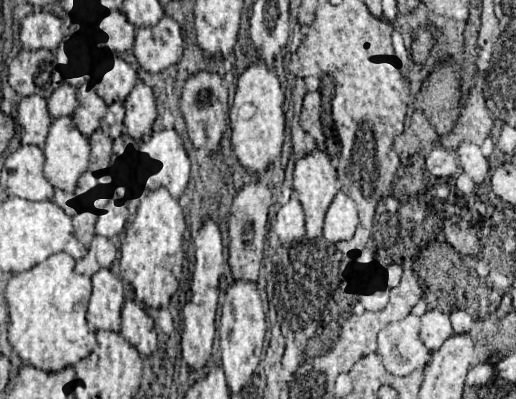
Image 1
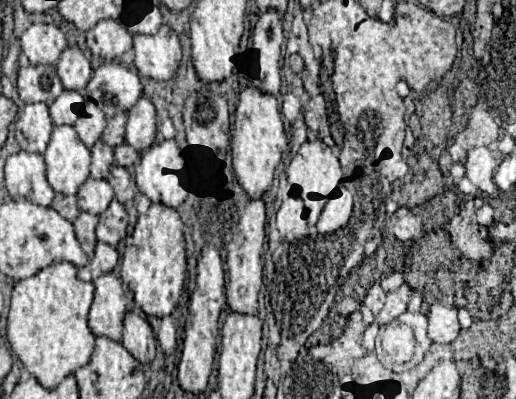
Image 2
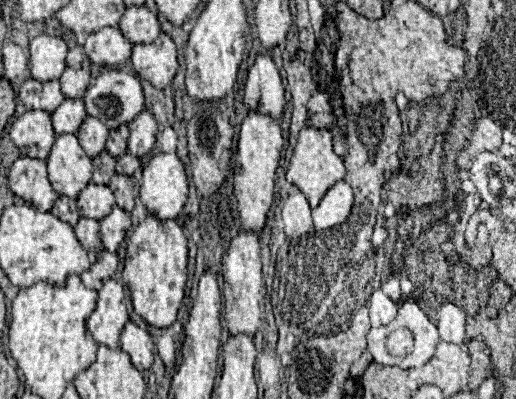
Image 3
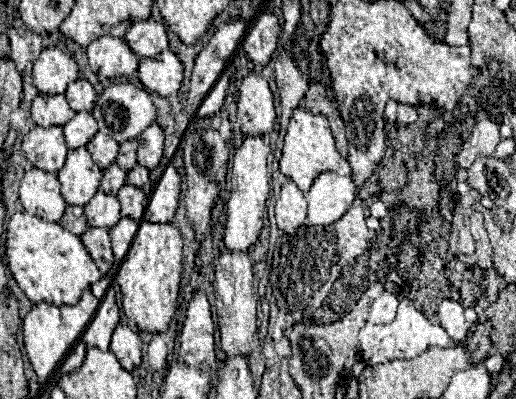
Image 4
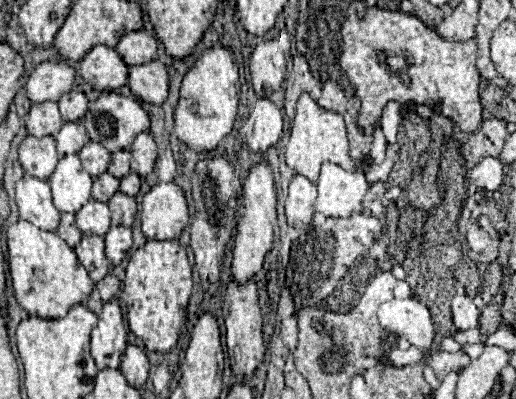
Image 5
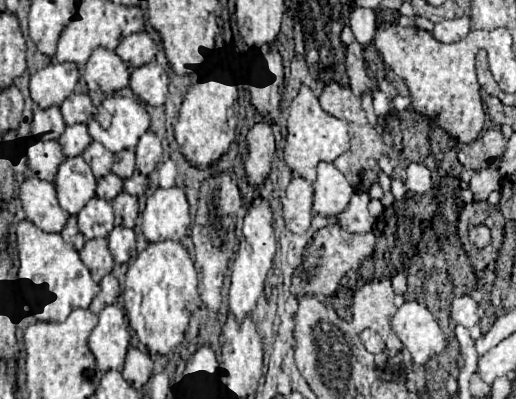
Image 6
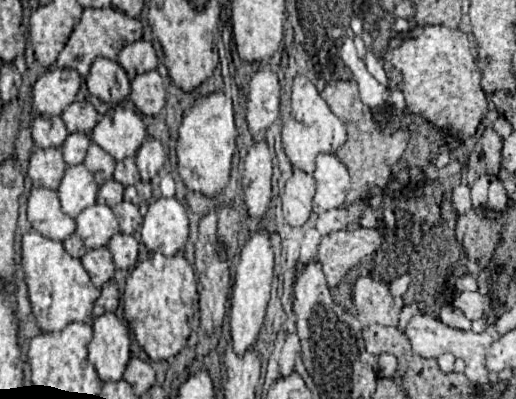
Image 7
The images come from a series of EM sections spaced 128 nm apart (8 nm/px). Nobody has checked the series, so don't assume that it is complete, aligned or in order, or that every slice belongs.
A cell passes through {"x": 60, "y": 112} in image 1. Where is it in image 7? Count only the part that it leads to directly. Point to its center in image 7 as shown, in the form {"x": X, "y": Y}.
{"x": 76, "y": 145}

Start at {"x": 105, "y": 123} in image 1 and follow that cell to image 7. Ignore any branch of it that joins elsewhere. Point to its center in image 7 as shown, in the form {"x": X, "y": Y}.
{"x": 126, "y": 173}

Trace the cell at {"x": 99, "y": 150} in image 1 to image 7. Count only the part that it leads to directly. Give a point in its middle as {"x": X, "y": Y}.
{"x": 111, "y": 193}

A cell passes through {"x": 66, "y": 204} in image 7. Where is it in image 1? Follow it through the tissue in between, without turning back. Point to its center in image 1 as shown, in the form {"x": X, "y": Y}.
{"x": 67, "y": 151}

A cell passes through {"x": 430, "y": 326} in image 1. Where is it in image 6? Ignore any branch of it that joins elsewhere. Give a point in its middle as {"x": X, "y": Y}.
{"x": 466, "y": 313}

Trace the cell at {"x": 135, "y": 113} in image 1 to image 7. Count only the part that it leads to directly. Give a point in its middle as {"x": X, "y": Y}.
{"x": 151, "y": 157}

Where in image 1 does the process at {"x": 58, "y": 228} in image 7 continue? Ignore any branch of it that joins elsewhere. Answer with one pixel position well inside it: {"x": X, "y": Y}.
{"x": 23, "y": 177}

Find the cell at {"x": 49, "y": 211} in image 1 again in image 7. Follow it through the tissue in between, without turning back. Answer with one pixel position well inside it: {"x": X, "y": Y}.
{"x": 60, "y": 292}

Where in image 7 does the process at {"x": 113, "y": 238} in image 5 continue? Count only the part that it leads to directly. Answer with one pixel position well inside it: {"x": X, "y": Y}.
{"x": 124, "y": 247}

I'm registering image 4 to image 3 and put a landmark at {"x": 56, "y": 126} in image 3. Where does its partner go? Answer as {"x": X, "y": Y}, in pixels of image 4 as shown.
{"x": 64, "y": 131}

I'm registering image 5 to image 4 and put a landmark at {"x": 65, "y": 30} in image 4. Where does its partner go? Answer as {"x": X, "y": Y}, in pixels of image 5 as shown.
{"x": 59, "y": 34}

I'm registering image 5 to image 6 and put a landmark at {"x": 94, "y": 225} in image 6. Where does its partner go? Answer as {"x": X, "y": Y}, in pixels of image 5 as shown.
{"x": 92, "y": 231}

